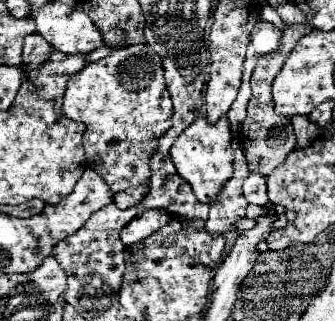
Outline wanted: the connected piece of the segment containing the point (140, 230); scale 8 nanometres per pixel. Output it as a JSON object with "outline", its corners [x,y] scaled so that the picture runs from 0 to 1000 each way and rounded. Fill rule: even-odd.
{"outline":[[[436,654],[418,660],[406,679],[394,679],[358,723],[358,748],[364,760],[382,773],[400,754],[418,754],[430,741],[442,741],[454,723],[466,723],[472,710],[484,710],[501,692],[507,667],[490,654]]]}

